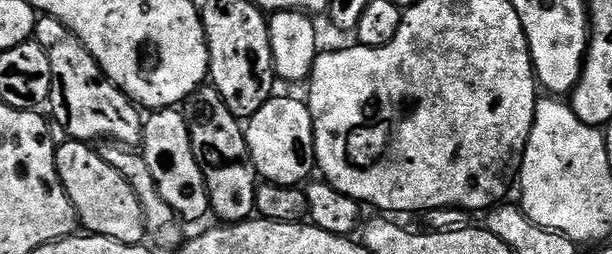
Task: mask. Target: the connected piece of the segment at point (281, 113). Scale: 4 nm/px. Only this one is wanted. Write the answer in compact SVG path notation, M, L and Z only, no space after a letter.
M273 95L254 115L247 117L244 137L261 181L294 188L303 185L312 176L310 174L316 168L314 126L308 105L303 99Z

